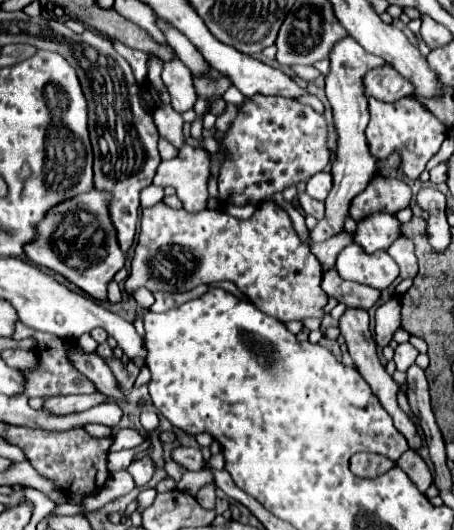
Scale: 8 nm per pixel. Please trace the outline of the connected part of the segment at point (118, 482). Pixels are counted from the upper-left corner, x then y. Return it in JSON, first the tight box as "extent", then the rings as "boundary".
{"extent":[82,470,134,512],"boundary":[[[126,470],[116,472],[110,475],[105,486],[97,495],[84,497],[82,503],[85,506],[85,512],[95,511],[110,501],[128,494],[134,488],[133,478]]]}

